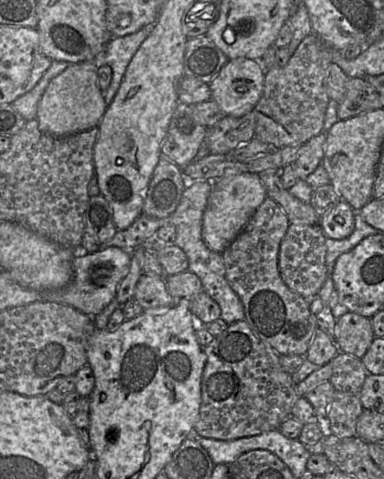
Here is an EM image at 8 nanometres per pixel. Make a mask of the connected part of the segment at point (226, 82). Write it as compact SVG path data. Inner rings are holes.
M230 59L209 83L211 99L227 116L242 117L260 100L264 80L265 72L254 60Z

